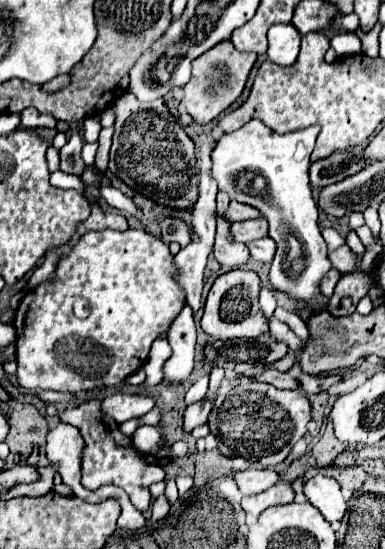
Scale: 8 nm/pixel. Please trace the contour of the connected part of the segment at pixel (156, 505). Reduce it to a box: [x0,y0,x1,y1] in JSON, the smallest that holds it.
[151,495,170,523]

